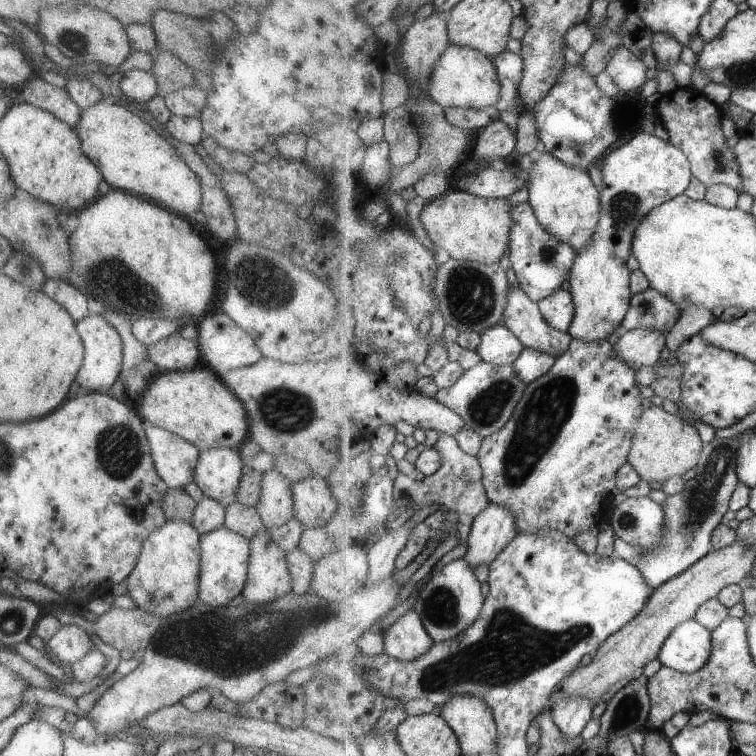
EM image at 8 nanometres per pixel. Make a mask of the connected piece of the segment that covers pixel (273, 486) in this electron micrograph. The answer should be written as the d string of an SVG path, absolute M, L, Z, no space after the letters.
M273 469L261 475L260 497L254 507L265 529L281 526L293 518L292 484Z

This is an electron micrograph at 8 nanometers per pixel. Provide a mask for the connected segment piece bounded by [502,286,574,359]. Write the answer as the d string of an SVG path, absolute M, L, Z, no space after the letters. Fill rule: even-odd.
M520 286L509 288L508 308L504 312L503 324L507 325L526 347L553 355L555 358L563 356L574 341L571 333L556 329L545 320L541 307Z

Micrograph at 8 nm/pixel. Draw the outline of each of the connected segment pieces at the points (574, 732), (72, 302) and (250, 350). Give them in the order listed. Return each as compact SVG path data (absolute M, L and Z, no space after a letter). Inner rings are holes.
M572 697L556 705L552 712L554 722L559 726L562 736L569 740L581 736L587 723L591 720L591 712L595 705L592 700Z
M46 279L40 290L59 306L62 306L69 313L75 324L89 314L86 305L87 296L79 292L68 281Z
M213 309L213 314L205 313L197 320L196 333L201 364L220 378L227 371L251 366L263 357L253 339L224 312Z

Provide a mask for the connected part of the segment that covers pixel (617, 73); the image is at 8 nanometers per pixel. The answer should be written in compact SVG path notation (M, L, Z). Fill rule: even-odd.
M621 46L614 50L606 70L621 92L637 90L647 80L647 65L632 50Z

